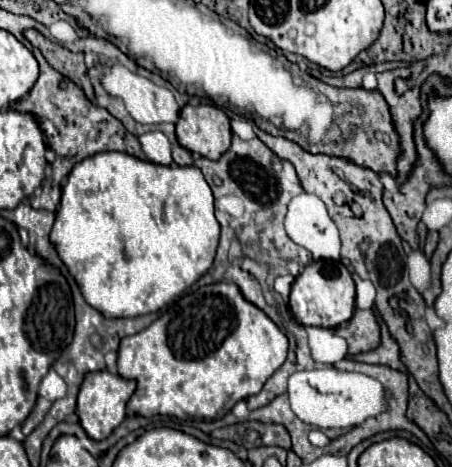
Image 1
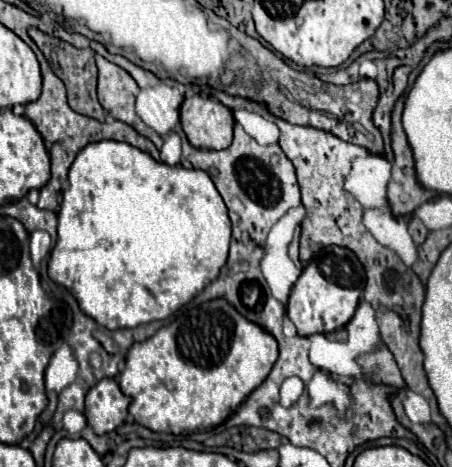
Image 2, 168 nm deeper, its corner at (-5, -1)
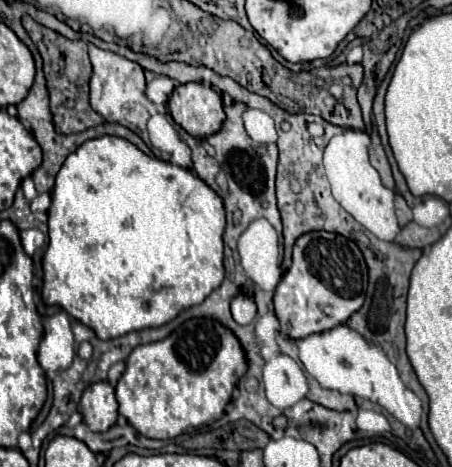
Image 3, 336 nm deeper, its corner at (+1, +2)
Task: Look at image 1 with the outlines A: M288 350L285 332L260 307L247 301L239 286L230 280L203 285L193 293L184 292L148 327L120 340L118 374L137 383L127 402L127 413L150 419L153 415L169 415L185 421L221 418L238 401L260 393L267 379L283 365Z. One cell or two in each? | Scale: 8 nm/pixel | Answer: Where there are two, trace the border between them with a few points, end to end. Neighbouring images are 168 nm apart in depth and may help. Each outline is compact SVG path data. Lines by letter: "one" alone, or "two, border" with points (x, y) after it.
A: one

